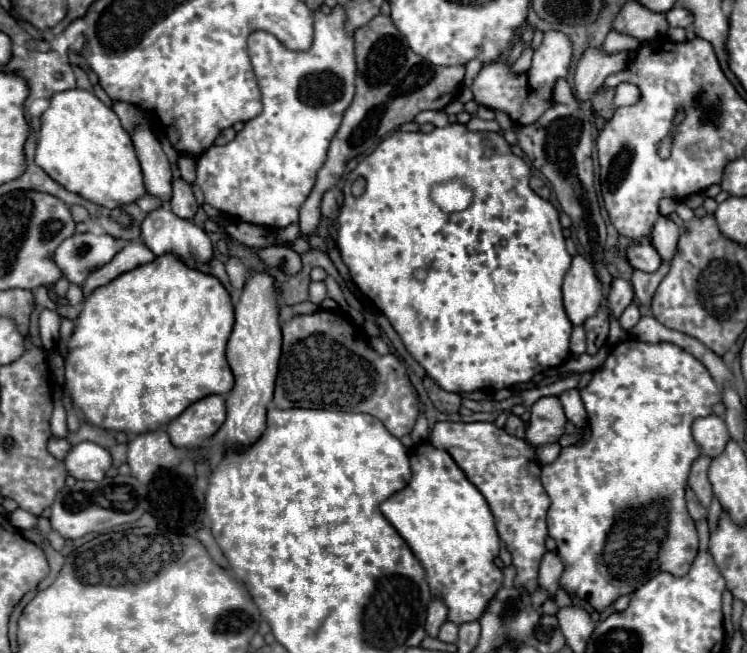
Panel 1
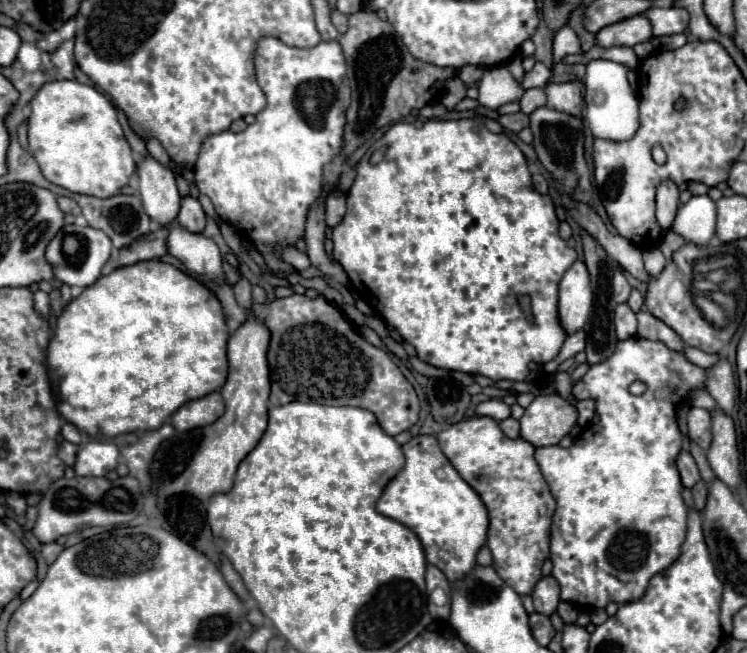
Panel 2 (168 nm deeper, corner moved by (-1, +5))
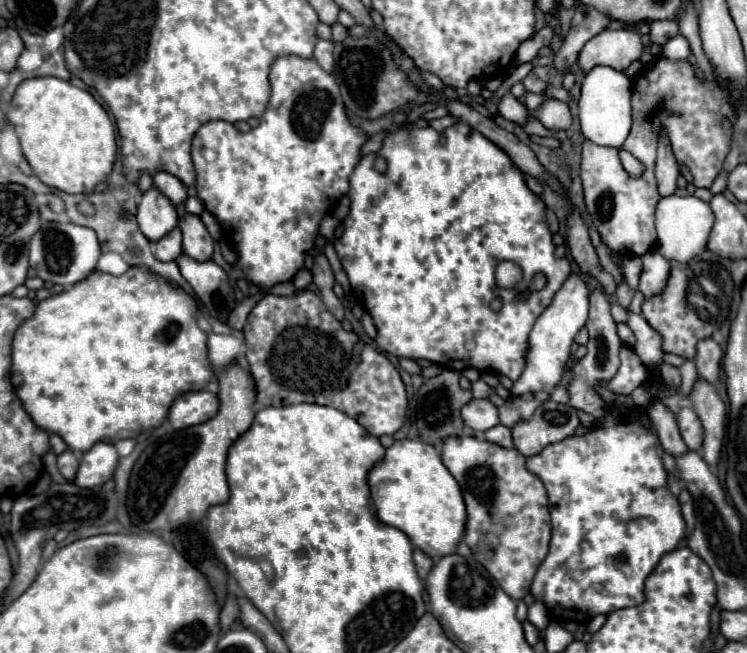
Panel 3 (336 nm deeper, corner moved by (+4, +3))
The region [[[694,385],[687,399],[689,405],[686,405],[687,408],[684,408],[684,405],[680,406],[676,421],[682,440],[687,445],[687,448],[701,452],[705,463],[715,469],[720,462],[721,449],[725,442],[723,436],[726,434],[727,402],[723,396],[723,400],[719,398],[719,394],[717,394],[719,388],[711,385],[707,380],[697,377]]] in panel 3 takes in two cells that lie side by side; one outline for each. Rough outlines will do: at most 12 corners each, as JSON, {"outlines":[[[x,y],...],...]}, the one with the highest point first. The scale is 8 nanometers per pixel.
{"outlines":[[[697,377],[687,402],[704,429],[701,455],[720,462],[727,402]],[[680,406],[677,425],[687,448],[700,452],[704,429],[692,406]]]}

